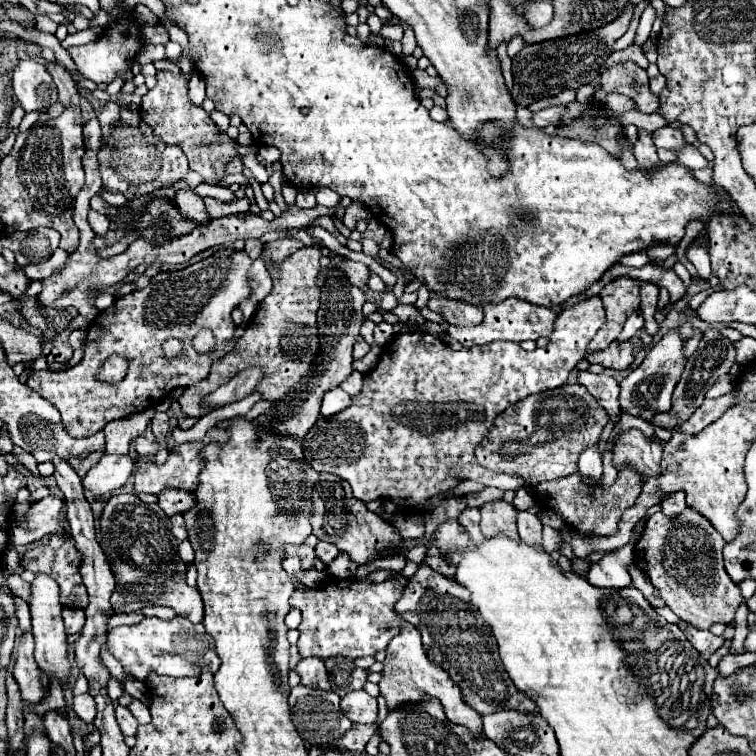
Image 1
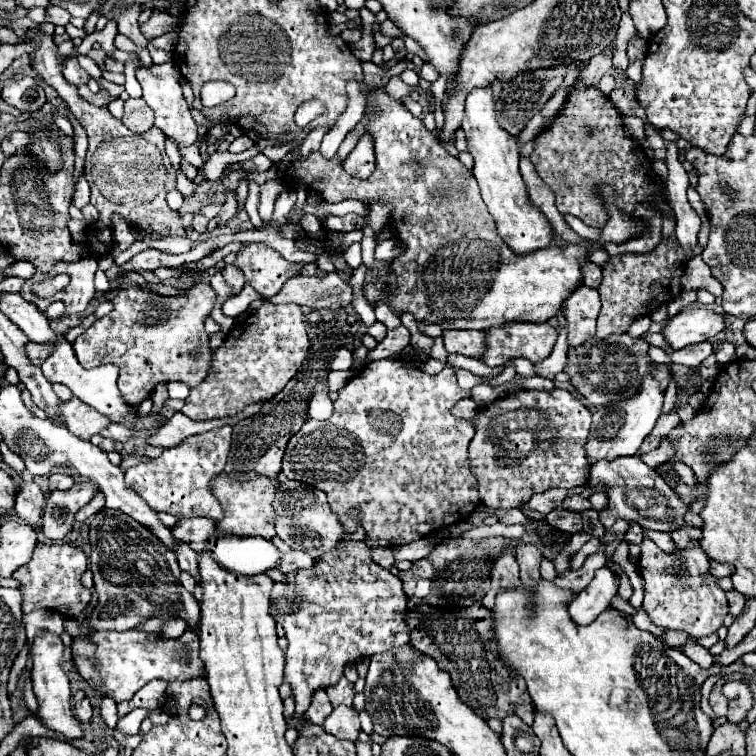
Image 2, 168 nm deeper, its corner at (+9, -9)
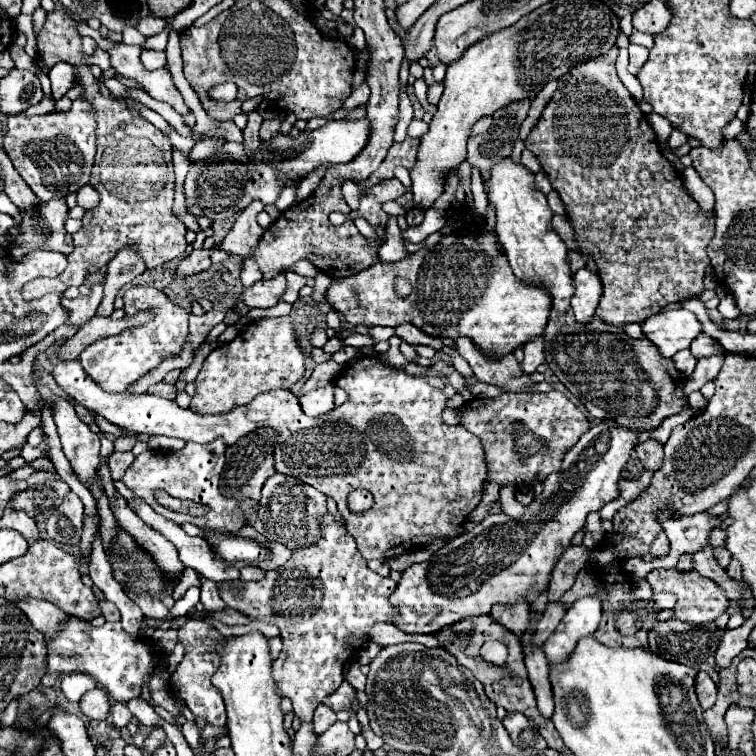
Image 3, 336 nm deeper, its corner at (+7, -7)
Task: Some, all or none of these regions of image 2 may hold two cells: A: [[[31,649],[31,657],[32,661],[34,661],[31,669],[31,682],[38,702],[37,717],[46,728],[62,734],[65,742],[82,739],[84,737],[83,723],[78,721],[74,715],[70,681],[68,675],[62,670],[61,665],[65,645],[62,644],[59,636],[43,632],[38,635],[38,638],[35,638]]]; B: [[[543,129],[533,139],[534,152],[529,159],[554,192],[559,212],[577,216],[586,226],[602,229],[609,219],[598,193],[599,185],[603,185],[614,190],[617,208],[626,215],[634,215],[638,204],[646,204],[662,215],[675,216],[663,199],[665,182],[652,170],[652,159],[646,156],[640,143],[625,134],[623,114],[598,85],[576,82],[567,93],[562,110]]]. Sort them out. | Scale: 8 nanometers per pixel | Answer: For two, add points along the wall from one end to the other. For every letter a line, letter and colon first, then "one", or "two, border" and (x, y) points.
A: one
B: one

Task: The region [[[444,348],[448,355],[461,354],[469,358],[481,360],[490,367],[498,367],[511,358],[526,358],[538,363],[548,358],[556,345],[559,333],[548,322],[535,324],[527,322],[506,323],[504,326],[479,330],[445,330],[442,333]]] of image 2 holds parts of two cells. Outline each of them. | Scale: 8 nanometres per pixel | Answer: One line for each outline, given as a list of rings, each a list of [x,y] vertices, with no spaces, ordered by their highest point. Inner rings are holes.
[[[514,322],[490,328],[486,331],[486,349],[481,361],[490,367],[519,357],[538,363],[550,356],[558,336],[558,331],[548,322]]]
[[[450,329],[443,331],[441,336],[448,355],[461,354],[481,360],[486,349],[486,331]]]

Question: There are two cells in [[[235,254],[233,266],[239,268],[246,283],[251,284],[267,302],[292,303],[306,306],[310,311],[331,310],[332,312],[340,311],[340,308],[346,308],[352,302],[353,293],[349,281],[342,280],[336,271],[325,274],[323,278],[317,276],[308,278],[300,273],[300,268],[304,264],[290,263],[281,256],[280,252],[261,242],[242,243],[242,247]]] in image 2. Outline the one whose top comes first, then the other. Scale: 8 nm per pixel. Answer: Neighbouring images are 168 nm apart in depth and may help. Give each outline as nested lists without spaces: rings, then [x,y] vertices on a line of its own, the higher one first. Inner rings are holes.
[[[261,242],[242,243],[242,247],[235,254],[236,259],[233,266],[239,268],[246,283],[251,284],[260,293],[260,297],[263,296],[265,300],[276,296],[286,280],[299,275],[300,268],[304,266],[302,263],[297,265],[290,263],[281,256],[280,252],[276,252],[274,248]]]
[[[332,271],[325,274],[323,278],[317,276],[310,276],[308,278],[308,276],[299,273],[299,275],[286,280],[280,292],[276,296],[273,296],[273,298],[267,298],[266,301],[273,304],[298,304],[298,306],[306,306],[310,311],[331,310],[332,312],[336,312],[340,311],[340,308],[346,308],[352,302],[352,299],[353,293],[349,281],[345,282],[336,271]]]

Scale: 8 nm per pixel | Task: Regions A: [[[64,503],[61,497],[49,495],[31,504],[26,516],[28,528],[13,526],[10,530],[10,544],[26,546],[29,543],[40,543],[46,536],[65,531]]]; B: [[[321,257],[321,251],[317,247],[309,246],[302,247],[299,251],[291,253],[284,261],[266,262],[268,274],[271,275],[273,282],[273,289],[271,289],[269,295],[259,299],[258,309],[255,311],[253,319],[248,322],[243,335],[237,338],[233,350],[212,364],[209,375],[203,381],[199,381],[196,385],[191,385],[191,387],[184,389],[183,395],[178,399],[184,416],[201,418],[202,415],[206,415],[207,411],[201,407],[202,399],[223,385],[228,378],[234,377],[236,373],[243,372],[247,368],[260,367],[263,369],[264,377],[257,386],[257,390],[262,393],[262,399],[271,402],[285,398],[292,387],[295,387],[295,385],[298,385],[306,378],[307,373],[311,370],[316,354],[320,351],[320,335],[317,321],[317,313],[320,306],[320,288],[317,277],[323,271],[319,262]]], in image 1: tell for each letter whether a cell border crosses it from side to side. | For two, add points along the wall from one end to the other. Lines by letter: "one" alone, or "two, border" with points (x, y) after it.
A: one
B: one

